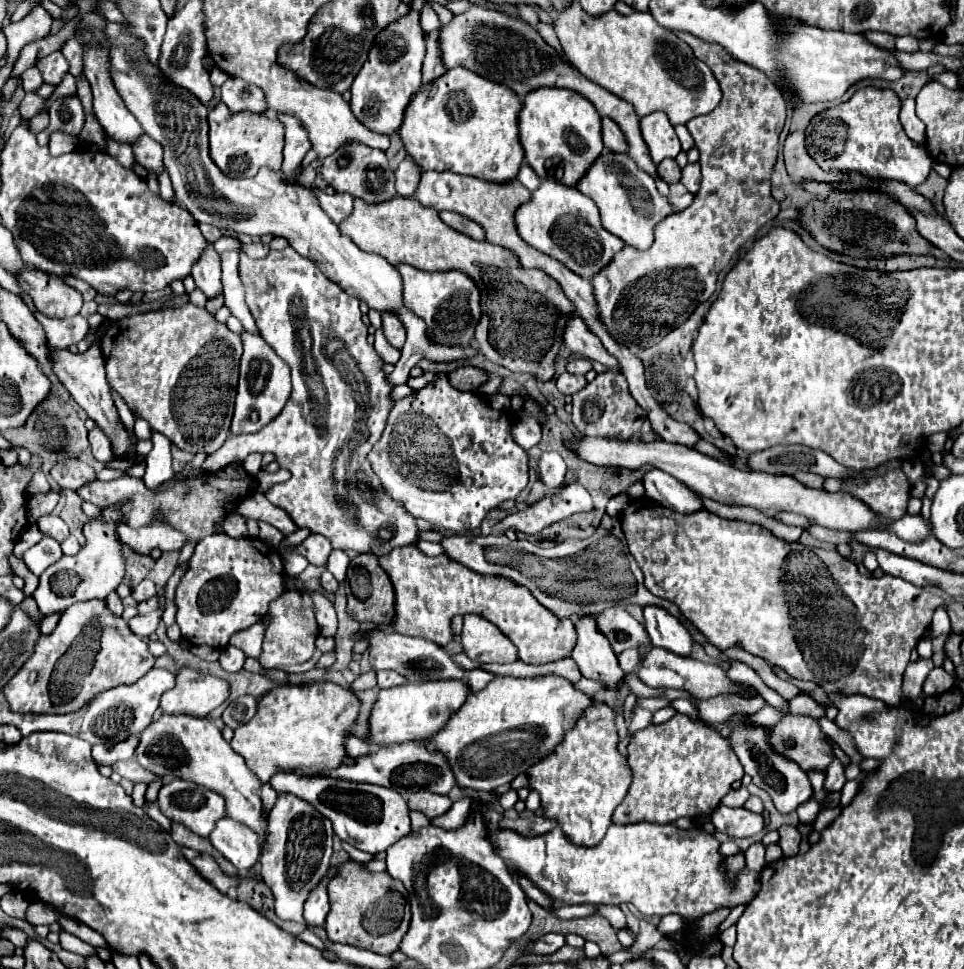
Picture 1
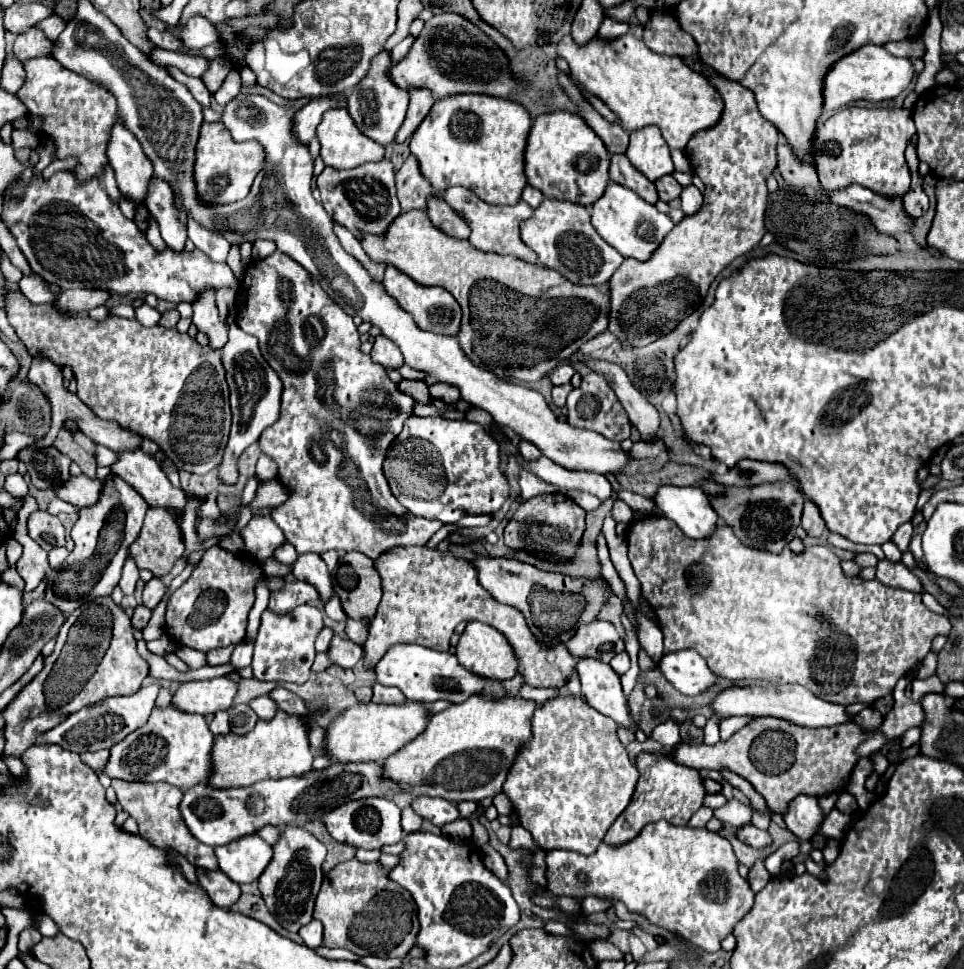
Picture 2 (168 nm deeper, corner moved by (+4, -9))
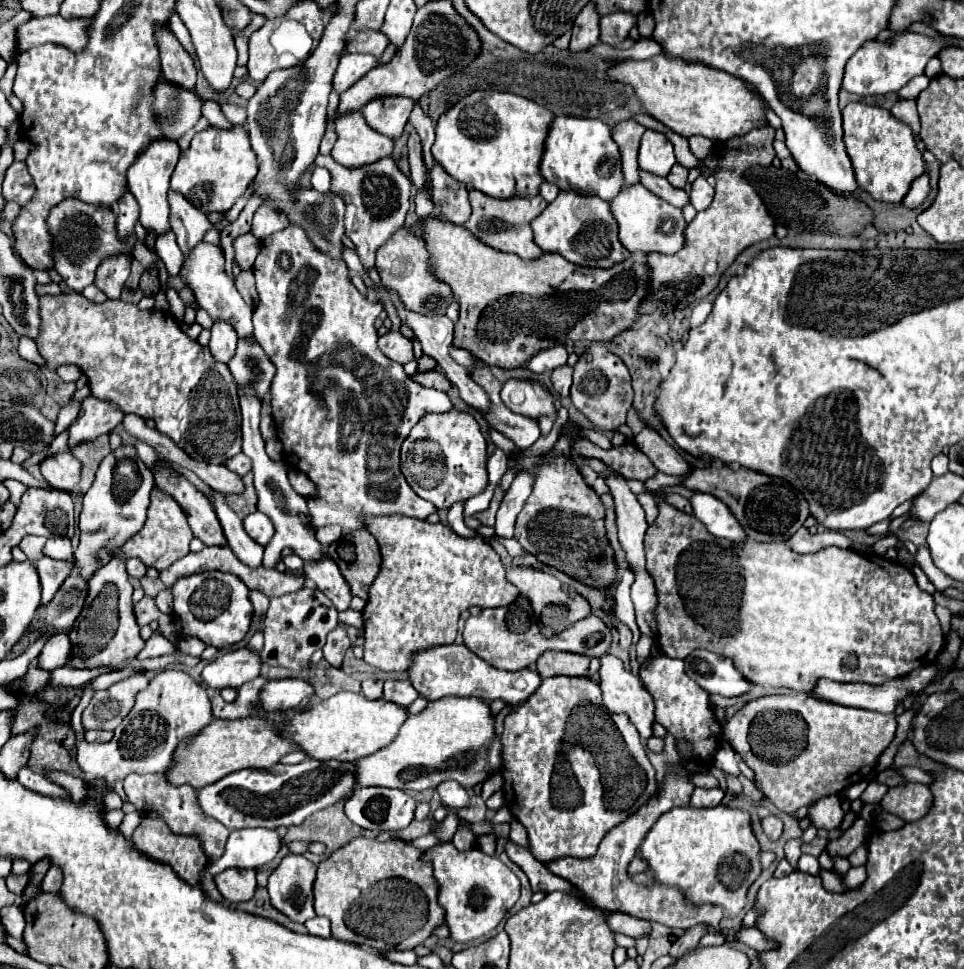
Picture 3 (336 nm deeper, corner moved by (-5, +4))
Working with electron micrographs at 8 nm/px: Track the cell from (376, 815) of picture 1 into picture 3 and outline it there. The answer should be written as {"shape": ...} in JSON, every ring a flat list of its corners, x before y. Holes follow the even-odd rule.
{"shape":[[365,787,345,801,345,815,363,829,399,831,413,821,415,807,415,799,405,791]]}

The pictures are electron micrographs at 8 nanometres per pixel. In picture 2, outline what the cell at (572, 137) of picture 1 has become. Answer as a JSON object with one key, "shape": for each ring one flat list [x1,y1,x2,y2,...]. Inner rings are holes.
{"shape":[[558,110,552,114,538,114,532,120,532,128,526,140,526,178,528,184,538,188,546,198,558,198,590,206,594,198,602,196,608,178,610,154,578,114]]}

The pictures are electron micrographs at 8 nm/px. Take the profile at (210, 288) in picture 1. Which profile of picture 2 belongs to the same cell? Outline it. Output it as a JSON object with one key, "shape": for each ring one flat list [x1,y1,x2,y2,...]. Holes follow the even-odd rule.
{"shape":[[216,288,204,290,192,304,194,316,192,322,198,326,200,332,206,332,210,338,210,346,222,348,226,344,226,334,228,326,224,326,218,318,218,308,216,308]]}

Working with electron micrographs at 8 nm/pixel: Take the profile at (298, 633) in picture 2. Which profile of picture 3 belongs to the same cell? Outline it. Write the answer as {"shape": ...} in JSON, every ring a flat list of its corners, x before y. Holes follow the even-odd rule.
{"shape":[[303,587,295,593,275,597,271,599,269,611,265,615,265,645,261,649,261,659,273,667,287,667,299,673,307,671,311,655,325,645,327,633,337,625,335,607,317,587]]}

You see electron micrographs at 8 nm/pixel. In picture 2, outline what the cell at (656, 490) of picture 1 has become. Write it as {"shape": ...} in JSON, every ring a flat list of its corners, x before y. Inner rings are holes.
{"shape":[[658,486,656,506,670,518,688,538,706,538,712,534,718,514,710,506,710,498,698,486]]}

